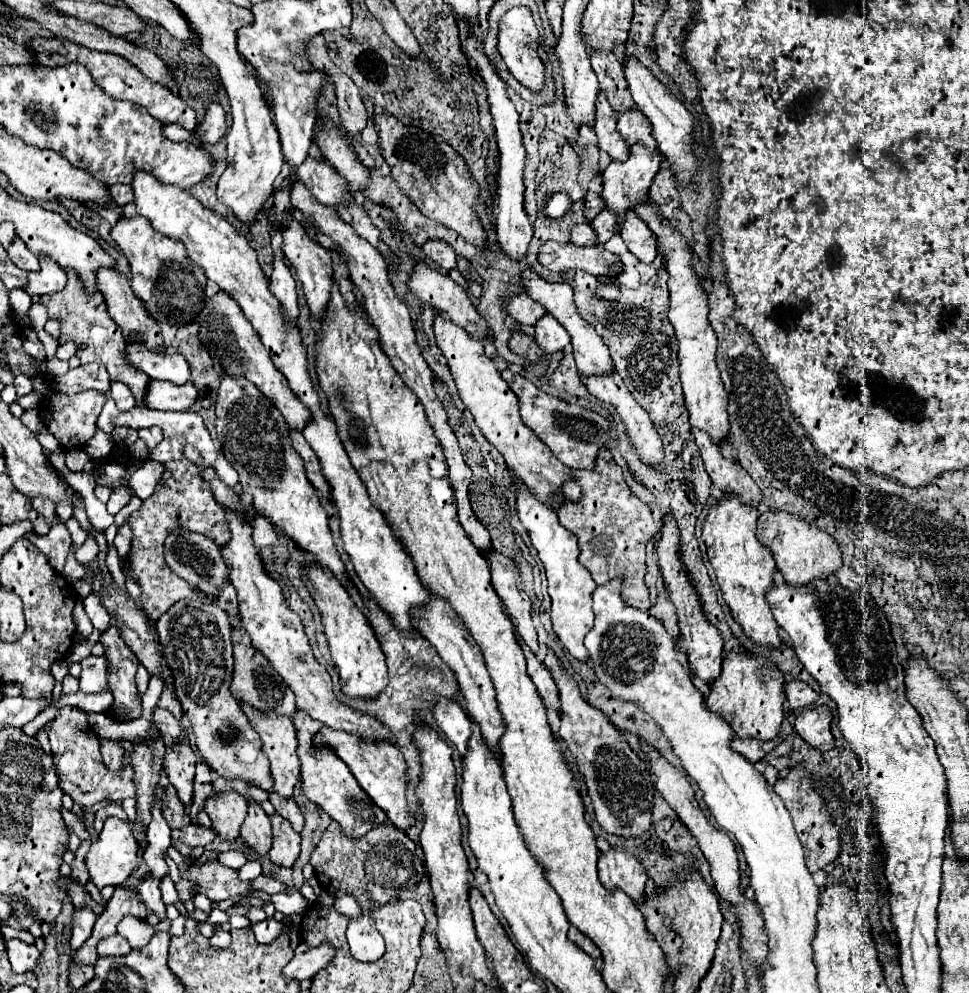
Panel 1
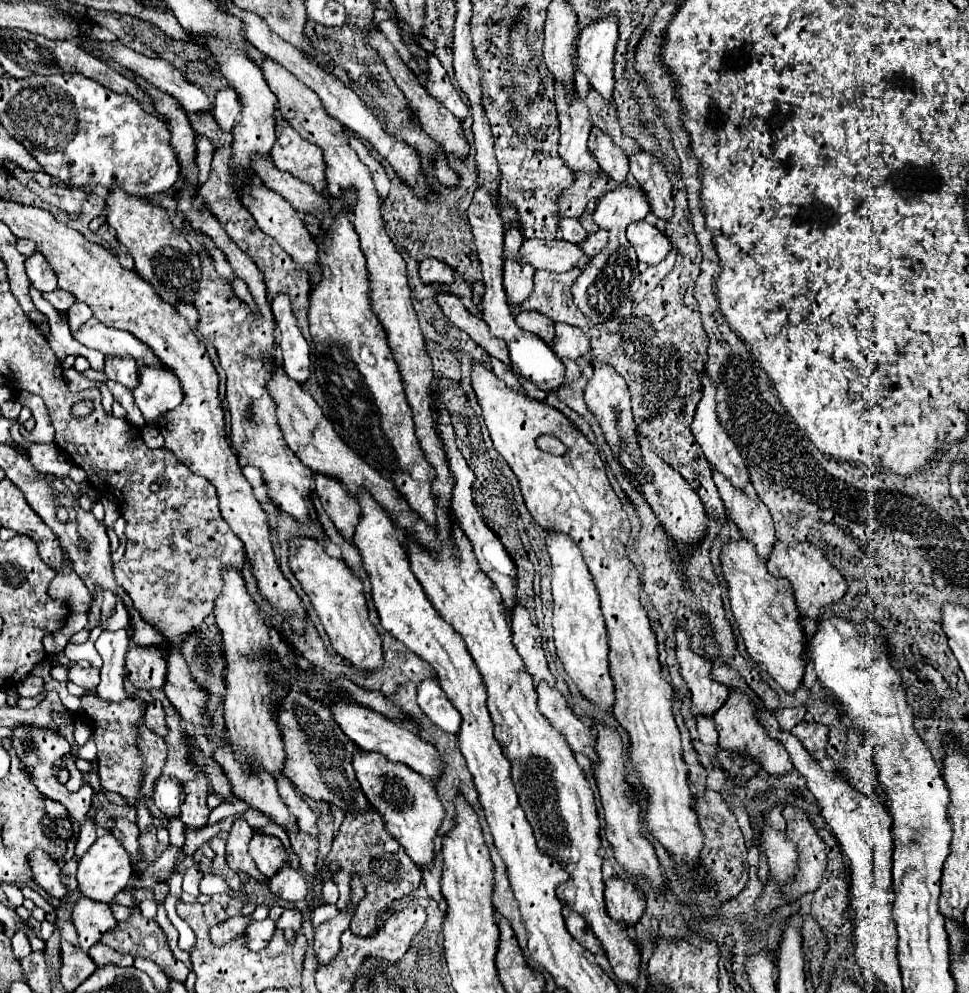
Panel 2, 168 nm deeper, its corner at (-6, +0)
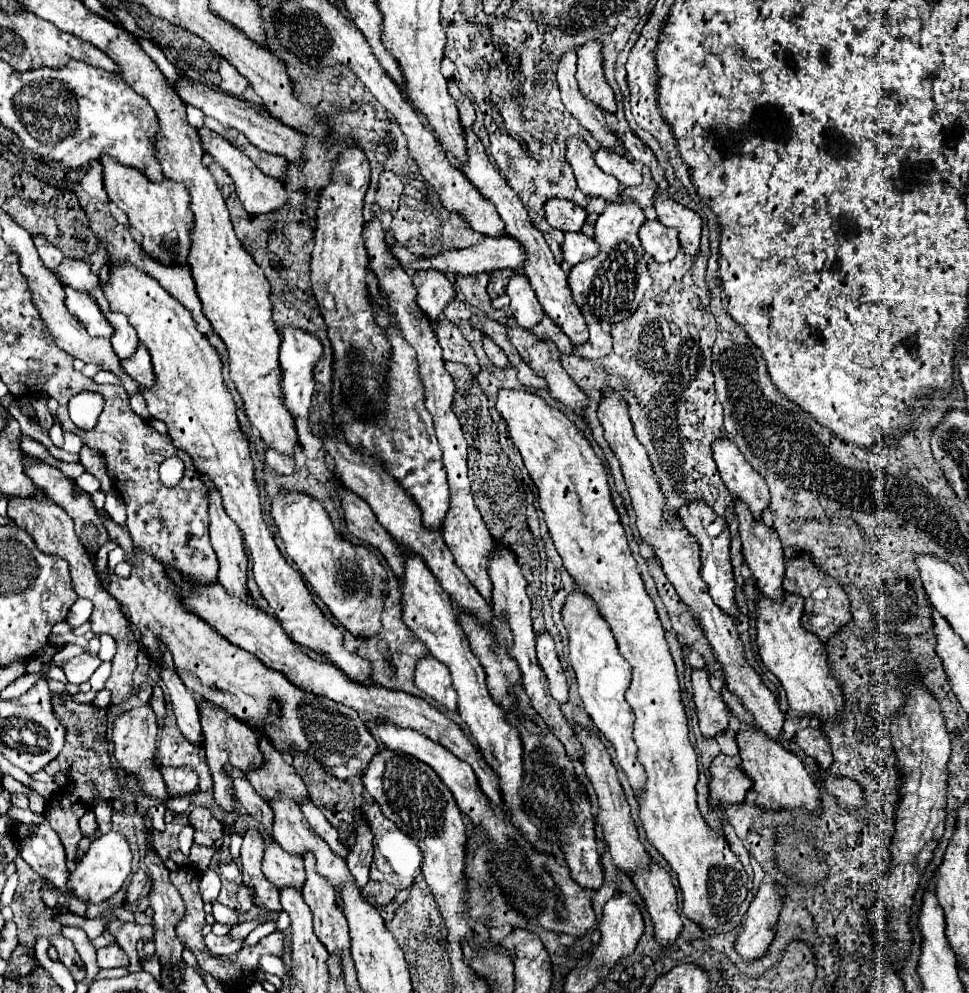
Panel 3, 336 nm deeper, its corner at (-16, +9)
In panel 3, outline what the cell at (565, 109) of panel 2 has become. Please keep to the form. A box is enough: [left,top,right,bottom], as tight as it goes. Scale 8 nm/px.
[566,137,620,201]

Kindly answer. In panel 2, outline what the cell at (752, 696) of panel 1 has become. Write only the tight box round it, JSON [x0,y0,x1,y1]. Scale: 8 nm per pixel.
[712,690,794,776]

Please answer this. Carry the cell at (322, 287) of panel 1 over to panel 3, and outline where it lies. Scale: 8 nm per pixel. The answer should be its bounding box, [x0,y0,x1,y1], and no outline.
[198,127,288,215]

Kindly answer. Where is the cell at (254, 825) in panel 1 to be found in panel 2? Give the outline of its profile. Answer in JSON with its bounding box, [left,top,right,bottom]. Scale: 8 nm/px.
[250,834,290,878]

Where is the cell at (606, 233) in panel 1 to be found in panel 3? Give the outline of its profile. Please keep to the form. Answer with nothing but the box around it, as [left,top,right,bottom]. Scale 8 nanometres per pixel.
[562,231,600,265]

